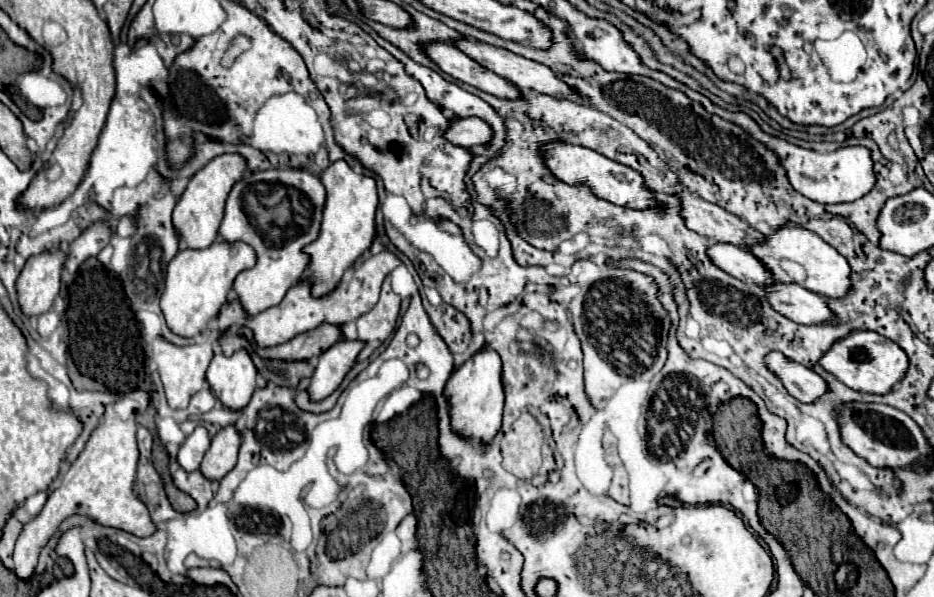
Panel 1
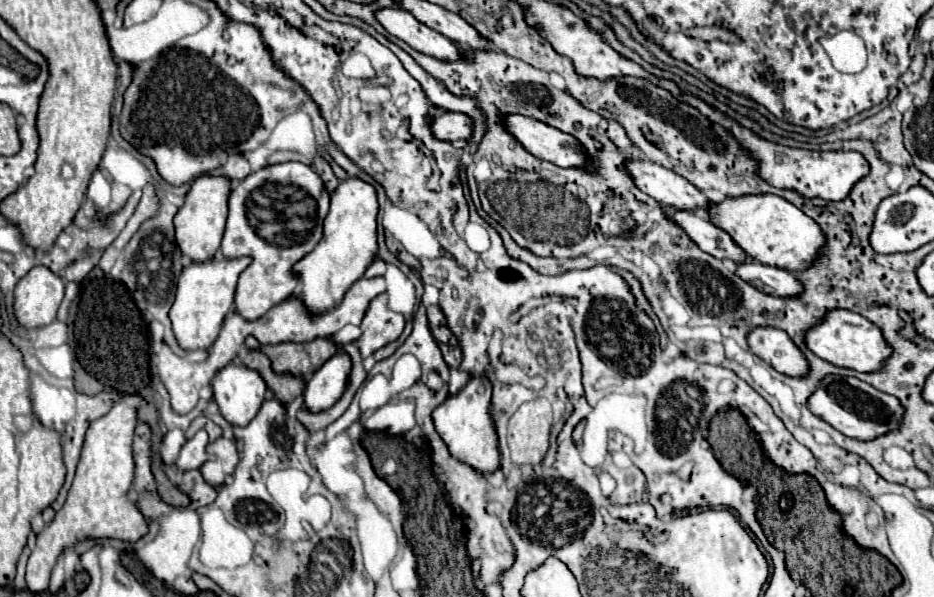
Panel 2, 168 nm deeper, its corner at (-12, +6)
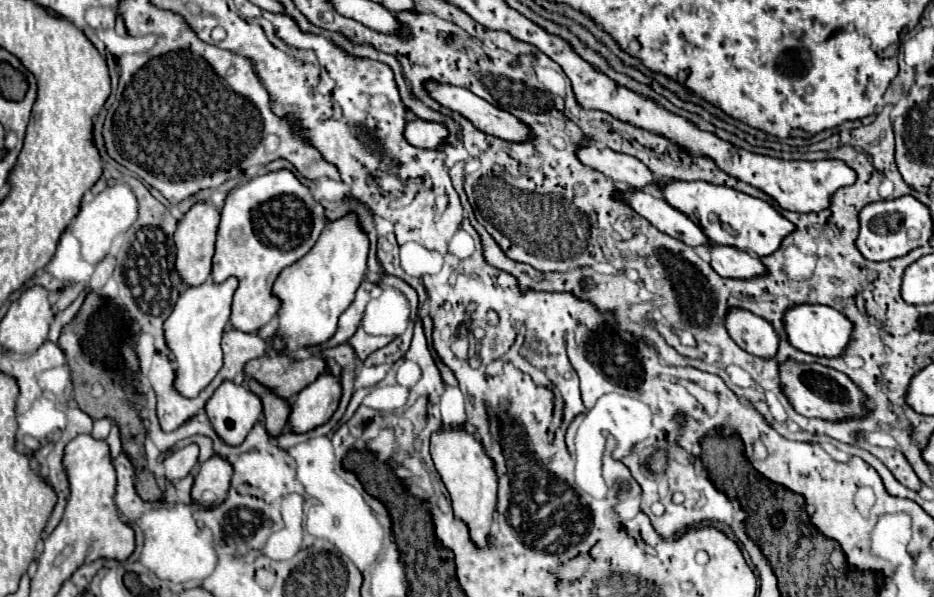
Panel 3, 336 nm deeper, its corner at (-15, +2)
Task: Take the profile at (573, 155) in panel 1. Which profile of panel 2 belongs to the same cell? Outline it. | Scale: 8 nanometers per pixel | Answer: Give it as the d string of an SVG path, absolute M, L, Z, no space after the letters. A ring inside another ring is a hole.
M505 115L503 127L539 159L551 161L559 167L585 167L589 163L575 137L537 119L529 119L525 115Z

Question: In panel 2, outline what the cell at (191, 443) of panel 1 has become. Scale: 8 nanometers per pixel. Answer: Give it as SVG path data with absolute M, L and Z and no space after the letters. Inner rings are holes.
M197 431L181 449L179 459L177 459L177 467L181 471L189 471L189 469L199 469L205 461L207 461L207 433L205 431Z

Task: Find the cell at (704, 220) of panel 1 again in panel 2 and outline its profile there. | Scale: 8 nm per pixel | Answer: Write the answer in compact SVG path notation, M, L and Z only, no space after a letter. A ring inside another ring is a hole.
M635 159L625 161L623 165L627 175L635 181L635 185L661 205L687 211L693 211L697 207L705 209L711 205L711 201L687 179L653 161Z

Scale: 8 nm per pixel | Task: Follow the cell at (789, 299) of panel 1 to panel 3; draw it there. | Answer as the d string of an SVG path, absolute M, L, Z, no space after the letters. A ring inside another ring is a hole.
M710 245L708 251L712 255L710 263L712 263L714 271L722 277L754 279L754 277L768 275L768 269L756 255L750 255L736 247L718 247L718 245Z

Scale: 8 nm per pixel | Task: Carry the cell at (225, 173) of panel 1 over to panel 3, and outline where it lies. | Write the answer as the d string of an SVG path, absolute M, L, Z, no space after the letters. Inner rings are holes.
M196 203L196 205L192 205L190 211L178 223L178 229L174 233L176 269L180 271L184 283L188 283L188 285L200 285L200 283L204 283L210 277L218 225L220 225L220 209L214 207L214 205L210 205L210 203Z

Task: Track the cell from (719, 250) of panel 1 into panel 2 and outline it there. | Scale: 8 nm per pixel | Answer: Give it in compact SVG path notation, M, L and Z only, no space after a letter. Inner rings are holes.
M665 207L665 215L673 223L677 223L689 235L689 239L705 253L717 259L731 259L735 263L741 263L747 259L741 247L737 247L723 229L715 227L703 211L693 213L693 211L677 211L677 209Z

